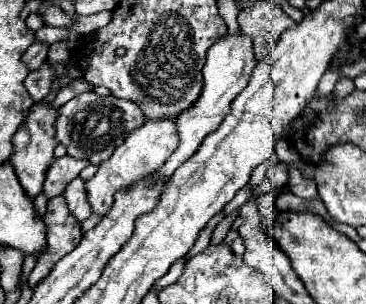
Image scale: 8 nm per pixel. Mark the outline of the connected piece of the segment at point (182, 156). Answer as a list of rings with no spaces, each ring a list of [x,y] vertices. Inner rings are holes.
[[[234,34],[234,36],[224,36],[220,38],[206,54],[206,64],[204,64],[204,86],[202,86],[202,94],[198,96],[198,100],[186,108],[184,112],[180,112],[174,122],[176,122],[176,134],[178,134],[178,148],[174,150],[174,154],[160,166],[160,170],[156,172],[158,180],[166,180],[174,174],[174,170],[178,166],[182,166],[202,144],[202,138],[206,134],[210,134],[212,130],[218,128],[218,124],[222,122],[222,118],[230,112],[230,104],[232,100],[248,86],[250,82],[250,74],[256,66],[254,60],[254,52],[250,46],[250,40],[242,34]]]

